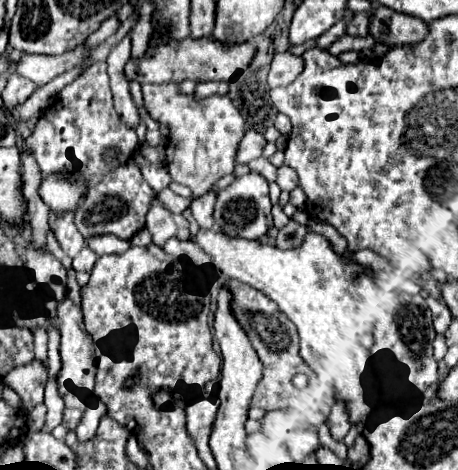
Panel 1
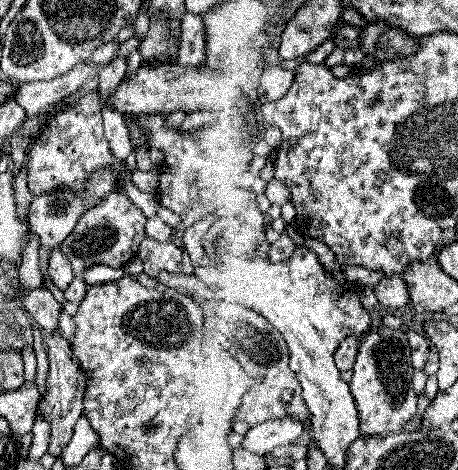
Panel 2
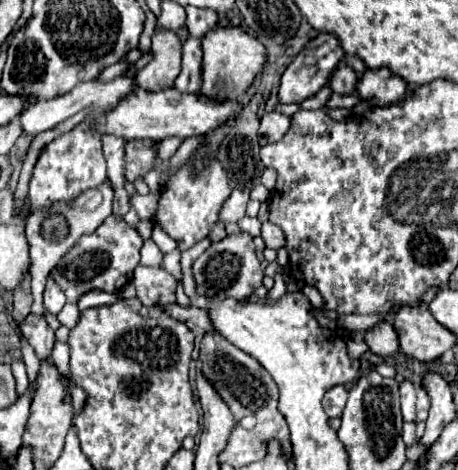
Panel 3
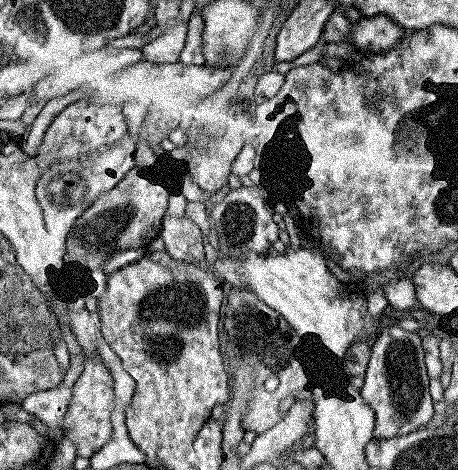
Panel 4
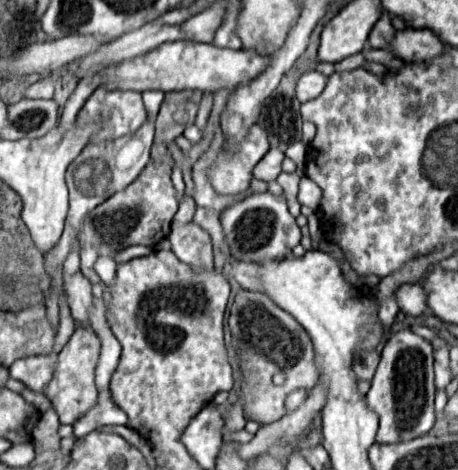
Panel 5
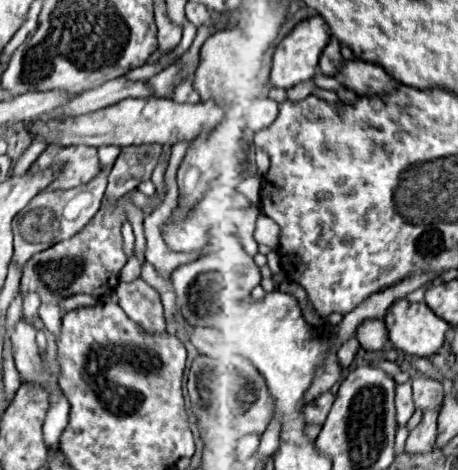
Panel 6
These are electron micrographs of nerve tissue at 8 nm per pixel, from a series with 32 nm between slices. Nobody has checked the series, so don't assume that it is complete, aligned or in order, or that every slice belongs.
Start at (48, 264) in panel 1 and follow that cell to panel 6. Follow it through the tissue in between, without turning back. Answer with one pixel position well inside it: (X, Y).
(29, 362)

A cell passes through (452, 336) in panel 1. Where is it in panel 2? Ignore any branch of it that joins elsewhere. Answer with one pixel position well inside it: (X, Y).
(433, 363)

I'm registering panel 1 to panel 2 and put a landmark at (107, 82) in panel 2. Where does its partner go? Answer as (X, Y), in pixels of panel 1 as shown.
(115, 55)

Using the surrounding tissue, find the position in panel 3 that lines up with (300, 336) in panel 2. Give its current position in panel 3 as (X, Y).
(290, 380)

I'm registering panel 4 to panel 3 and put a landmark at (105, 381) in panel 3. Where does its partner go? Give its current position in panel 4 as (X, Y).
(136, 345)

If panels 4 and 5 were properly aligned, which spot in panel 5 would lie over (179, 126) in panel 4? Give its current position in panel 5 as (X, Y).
(194, 120)

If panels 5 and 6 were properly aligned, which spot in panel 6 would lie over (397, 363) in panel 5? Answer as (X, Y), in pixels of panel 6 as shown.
(354, 400)

